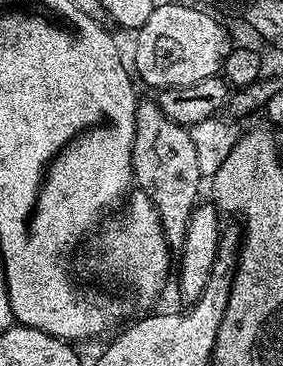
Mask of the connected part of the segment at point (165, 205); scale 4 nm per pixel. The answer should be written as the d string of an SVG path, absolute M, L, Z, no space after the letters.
M139 100L130 162L134 168L132 177L137 188L146 193L156 207L166 244L181 247L188 231L190 215L199 204L198 192L204 182L189 128L172 123L172 119L168 119L168 115L160 111L157 100Z

